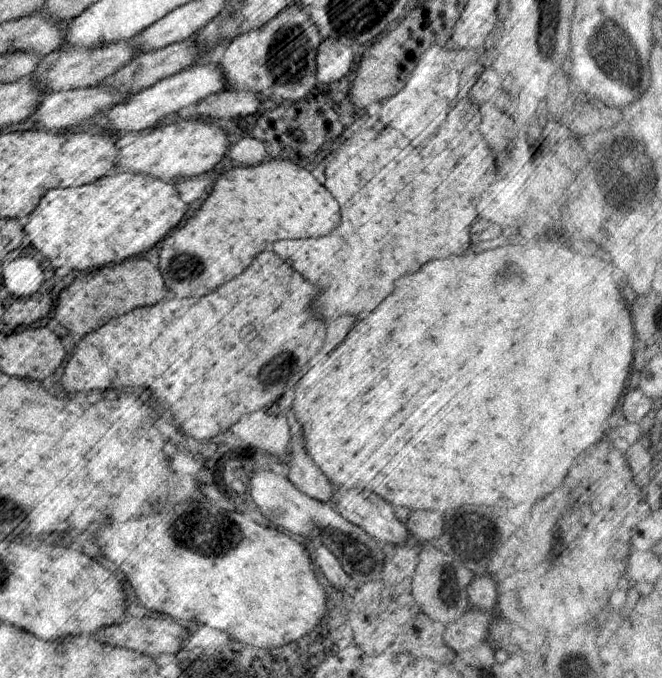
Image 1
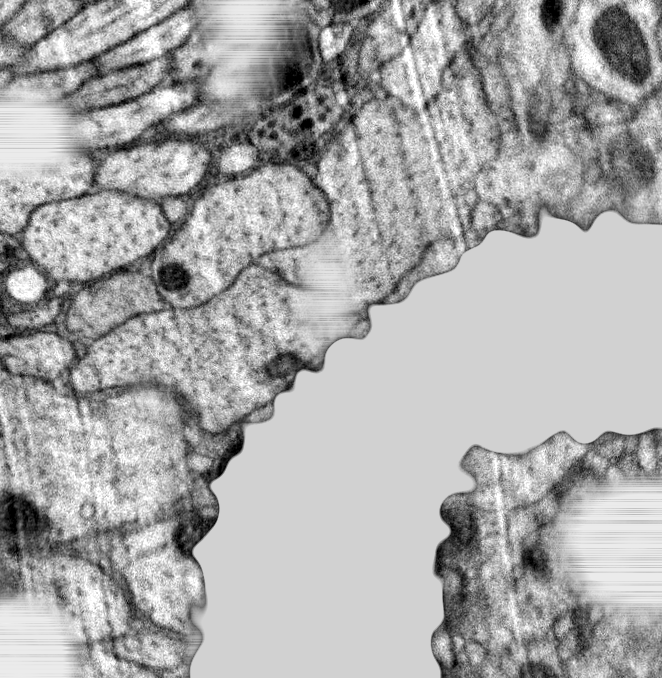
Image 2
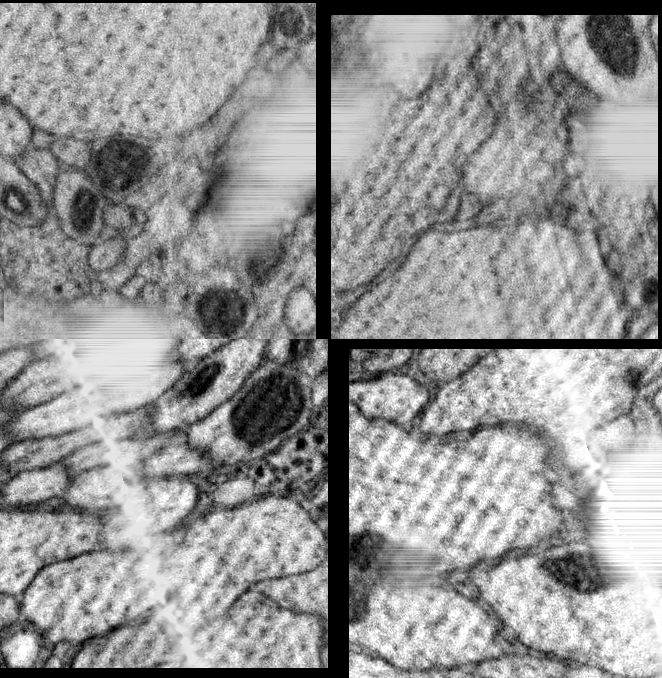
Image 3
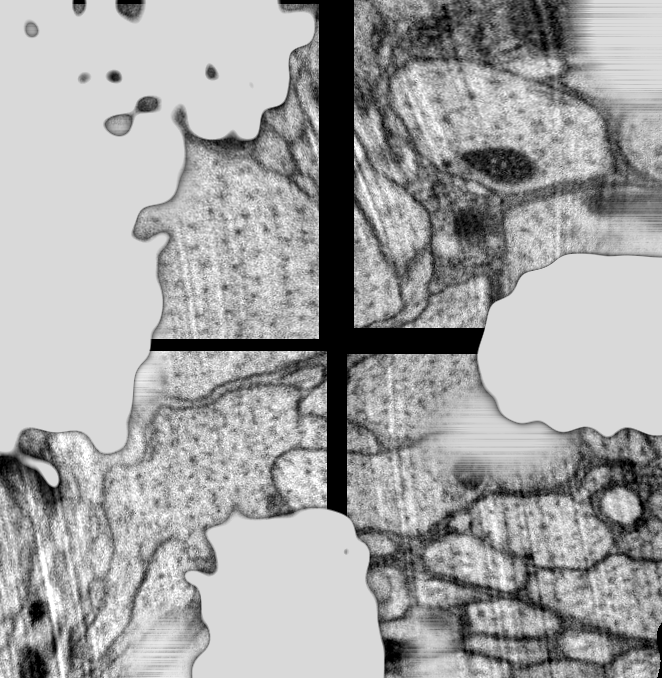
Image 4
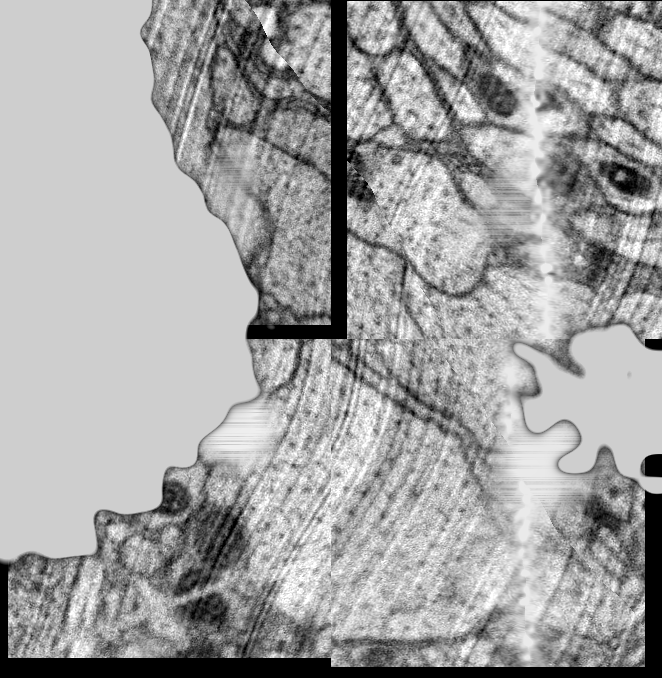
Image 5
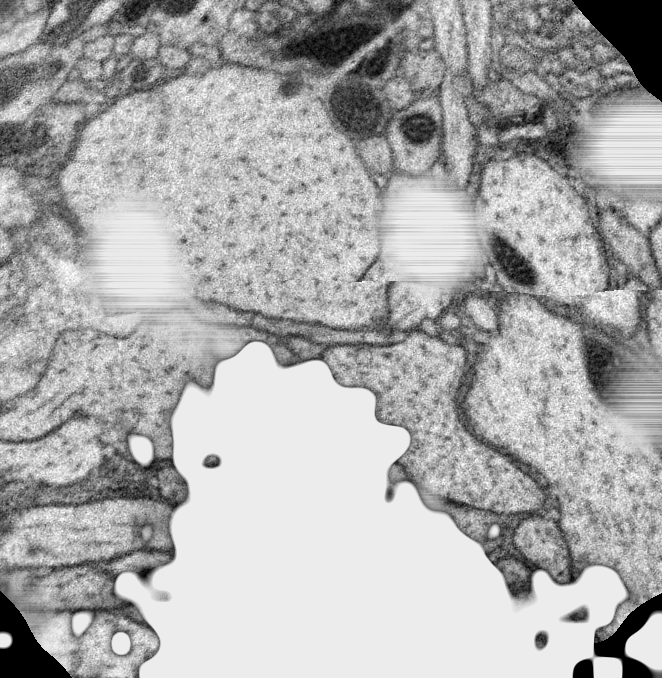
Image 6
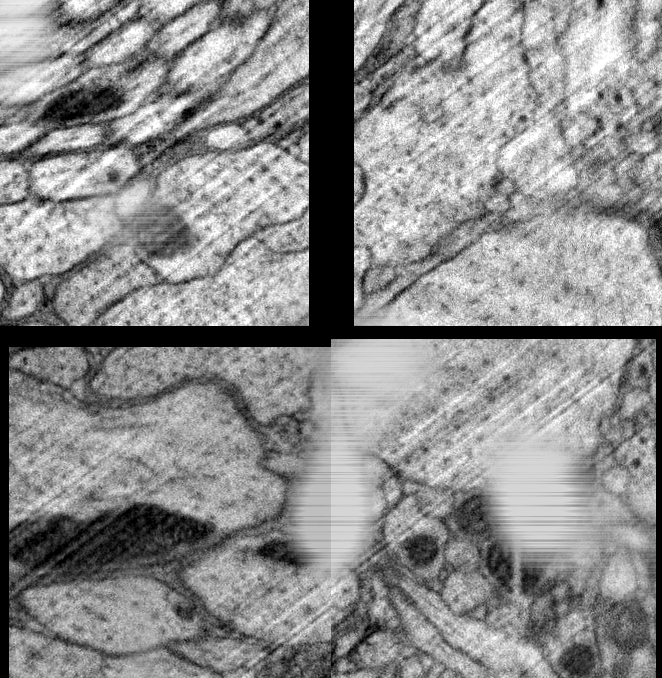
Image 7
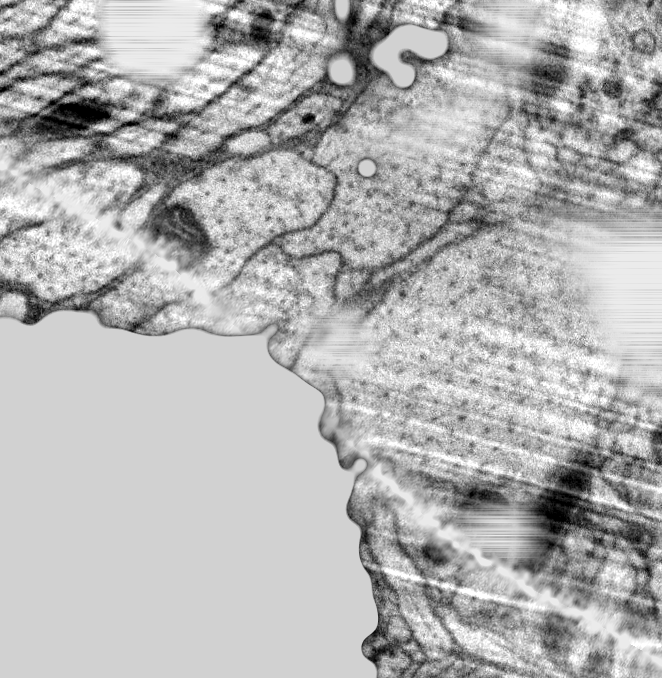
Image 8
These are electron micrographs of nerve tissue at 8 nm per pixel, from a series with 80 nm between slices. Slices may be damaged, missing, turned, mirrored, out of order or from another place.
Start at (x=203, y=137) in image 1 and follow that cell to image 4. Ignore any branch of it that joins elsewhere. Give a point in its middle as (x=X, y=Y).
(x=468, y=559)

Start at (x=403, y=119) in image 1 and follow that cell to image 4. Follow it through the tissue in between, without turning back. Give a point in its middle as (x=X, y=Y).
(x=171, y=583)

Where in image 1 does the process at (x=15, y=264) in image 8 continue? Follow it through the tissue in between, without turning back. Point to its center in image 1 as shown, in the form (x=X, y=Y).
(x=79, y=228)

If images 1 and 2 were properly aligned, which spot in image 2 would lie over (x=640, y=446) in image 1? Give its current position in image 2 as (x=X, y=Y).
(x=622, y=466)

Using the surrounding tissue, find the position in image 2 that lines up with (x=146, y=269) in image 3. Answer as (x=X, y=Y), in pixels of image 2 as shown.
(x=470, y=627)

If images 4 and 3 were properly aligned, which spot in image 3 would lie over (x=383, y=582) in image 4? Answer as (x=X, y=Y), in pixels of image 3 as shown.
(x=215, y=456)

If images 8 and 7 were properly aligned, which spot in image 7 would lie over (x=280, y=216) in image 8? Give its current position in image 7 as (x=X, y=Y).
(x=266, y=209)

